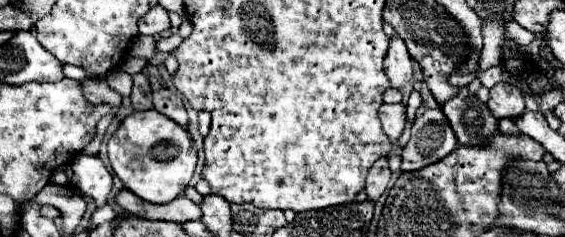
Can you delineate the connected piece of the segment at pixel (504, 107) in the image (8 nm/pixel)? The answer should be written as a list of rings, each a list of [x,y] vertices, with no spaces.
[[[497,84],[491,88],[491,96],[487,100],[487,108],[497,120],[517,118],[517,114],[525,112],[525,100],[519,88],[509,84]]]

